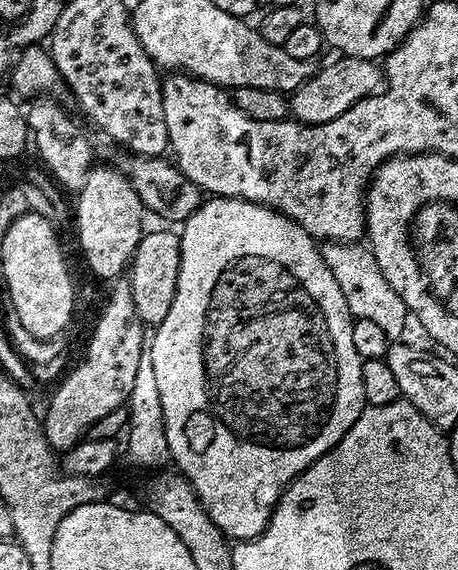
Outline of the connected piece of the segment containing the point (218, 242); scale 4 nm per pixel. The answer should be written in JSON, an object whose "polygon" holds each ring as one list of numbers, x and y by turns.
{"polygon":[[209,198,190,214,182,228,185,229,180,229,179,232,181,269,177,279,177,293,167,310,167,318,156,325,154,349,151,350,155,381,162,400,167,446,170,448,172,463,177,463,176,471,189,481,215,526,219,526,219,530,234,541,253,540,269,525,277,501,286,488,319,457,331,451,347,434,347,430,355,426,359,414,367,407,363,394,362,359,355,350,355,342,351,342,353,320,348,304,339,283,325,265,322,249,315,243,314,237,304,232,288,216,263,204,252,204,249,200]]}

